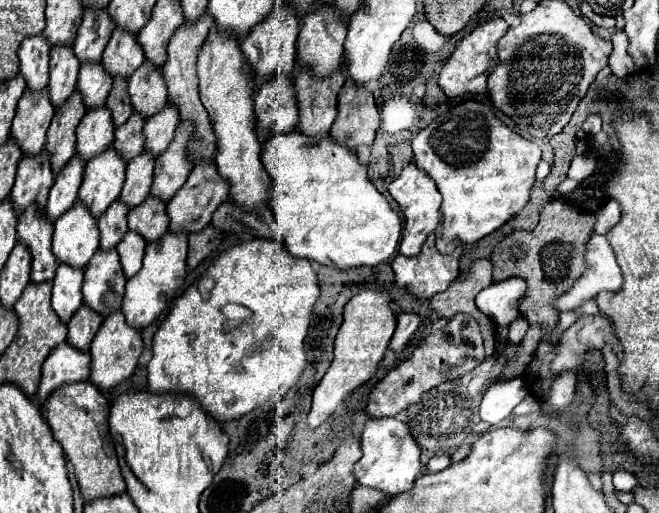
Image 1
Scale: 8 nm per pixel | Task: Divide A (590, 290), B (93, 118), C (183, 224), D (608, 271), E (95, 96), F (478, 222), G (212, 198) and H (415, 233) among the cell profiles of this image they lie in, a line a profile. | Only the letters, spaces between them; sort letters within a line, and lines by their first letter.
A D
B
C G
E
F
H

